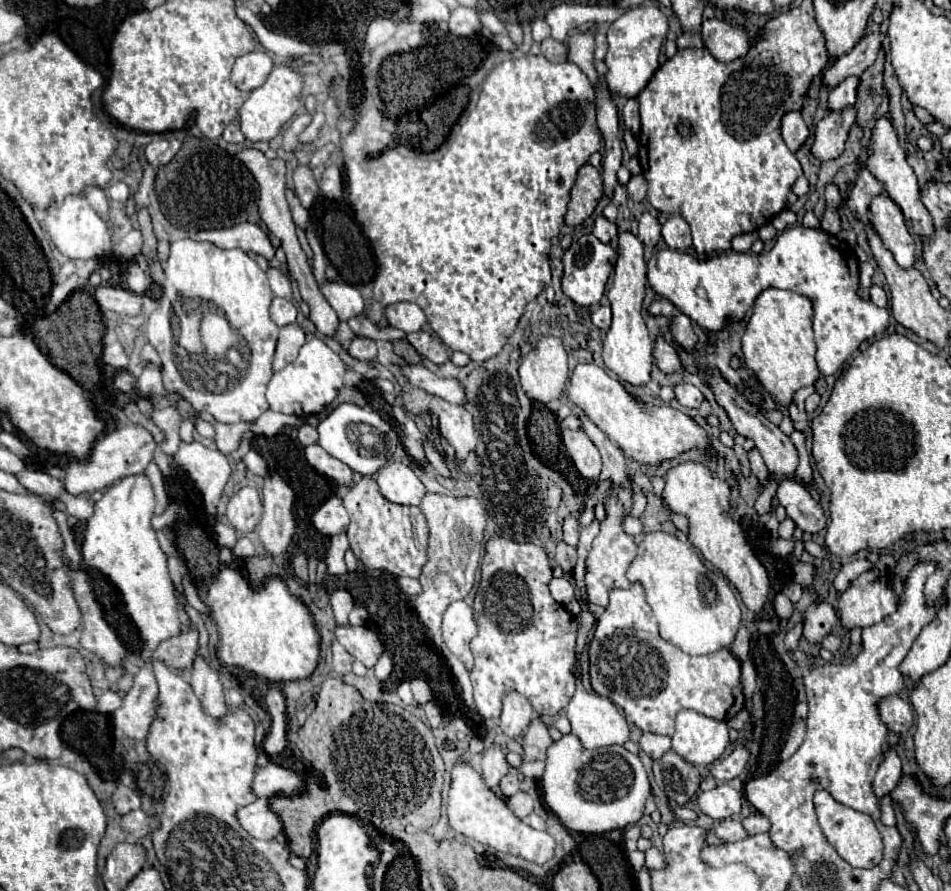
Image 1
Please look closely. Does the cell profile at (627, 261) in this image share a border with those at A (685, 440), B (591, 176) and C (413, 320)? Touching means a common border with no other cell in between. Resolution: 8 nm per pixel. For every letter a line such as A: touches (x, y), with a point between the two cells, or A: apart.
A: touches (613, 374)
B: apart
C: apart

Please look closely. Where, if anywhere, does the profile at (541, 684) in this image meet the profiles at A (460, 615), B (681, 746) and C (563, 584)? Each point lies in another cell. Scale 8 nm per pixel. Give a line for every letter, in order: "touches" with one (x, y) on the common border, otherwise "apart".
A: touches (471, 641)
B: apart
C: touches (552, 596)

